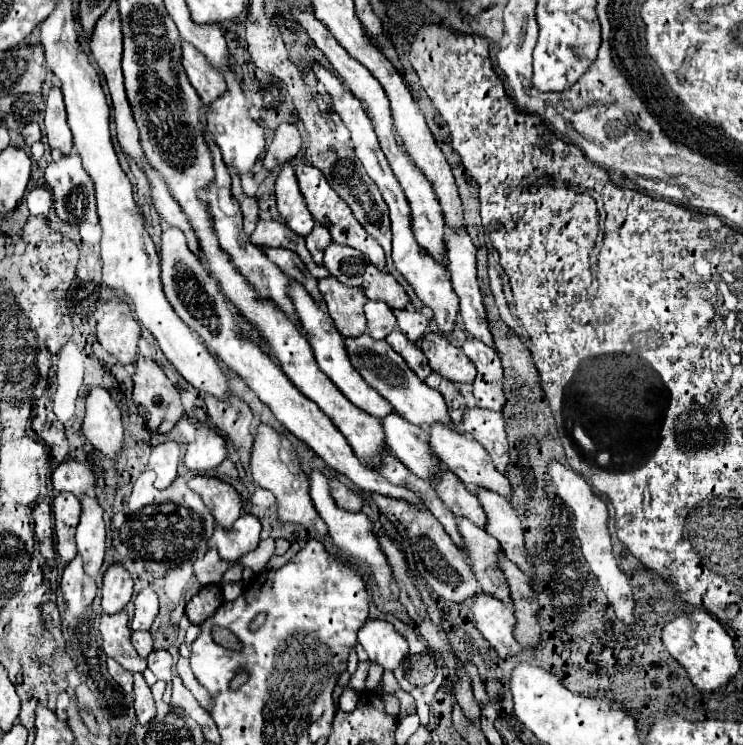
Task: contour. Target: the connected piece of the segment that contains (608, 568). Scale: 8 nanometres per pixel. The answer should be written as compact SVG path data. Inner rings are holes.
M551 462L549 464L549 476L557 488L557 496L573 508L575 512L575 530L577 530L577 536L579 536L579 542L581 542L581 552L591 568L591 572L597 576L605 596L607 596L607 602L609 606L615 610L615 616L627 626L627 628L633 628L635 626L635 614L633 614L633 608L635 608L635 600L633 600L633 592L631 592L631 586L629 586L629 580L625 576L625 572L617 566L615 558L613 558L613 552L611 552L611 536L609 536L609 530L607 530L607 504L597 496L593 494L593 490L589 488L589 484L583 480L581 474L569 470L567 466L559 464L559 462Z

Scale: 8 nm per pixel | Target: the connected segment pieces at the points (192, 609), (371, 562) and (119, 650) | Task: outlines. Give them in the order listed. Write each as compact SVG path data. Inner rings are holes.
M209 584L203 586L189 602L185 608L187 618L193 624L201 624L203 620L207 620L211 614L215 614L215 610L223 604L223 594L221 594L221 586L217 584Z
M313 472L311 474L311 500L315 504L315 510L319 512L319 516L323 518L323 522L327 524L329 528L329 536L333 540L333 544L343 552L343 556L351 562L351 564L357 564L357 562L363 562L367 568L371 568L371 574L373 574L373 580L375 584L379 586L379 592L383 598L391 598L393 596L393 590L391 590L391 584L393 584L393 576L391 576L391 568L389 568L389 562L387 558L383 556L377 540L375 540L375 534L373 534L373 526L369 522L369 518L363 514L363 512L347 512L347 510L341 510L331 494L329 494L329 478L325 478L321 472Z
M125 610L117 614L101 614L99 630L103 638L103 650L109 658L117 660L129 672L143 672L147 668L147 662L131 644L131 628Z

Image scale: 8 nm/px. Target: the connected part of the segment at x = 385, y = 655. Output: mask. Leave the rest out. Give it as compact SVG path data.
M369 618L359 632L359 644L367 650L369 660L373 664L383 666L385 670L395 670L397 666L401 666L401 662L407 656L407 640L403 634L399 634L391 622L387 622L385 618Z

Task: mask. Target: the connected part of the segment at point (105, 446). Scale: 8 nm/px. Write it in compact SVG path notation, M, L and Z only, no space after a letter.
M95 386L87 394L83 434L107 458L117 458L123 446L123 422L109 390Z

